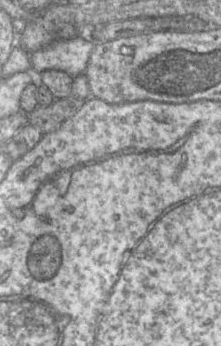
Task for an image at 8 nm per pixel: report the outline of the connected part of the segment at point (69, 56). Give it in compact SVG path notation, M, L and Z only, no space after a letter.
M86 33L70 39L58 39L30 54L31 71L39 75L46 70L59 70L75 77L85 72L95 41Z

